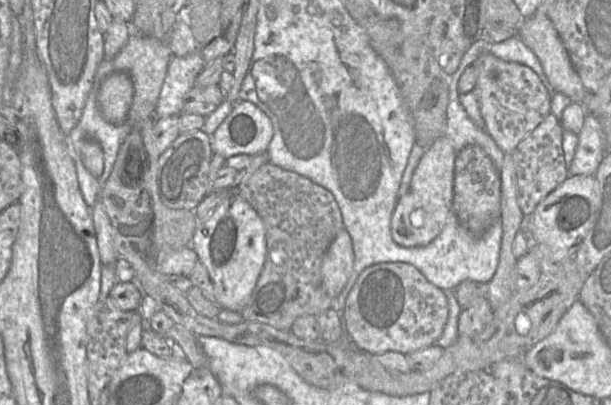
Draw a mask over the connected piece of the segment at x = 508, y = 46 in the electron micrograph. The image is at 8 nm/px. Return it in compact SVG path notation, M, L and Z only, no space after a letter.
M514 35L502 42L491 43L488 51L504 61L516 62L530 67L539 76L541 82L551 94L555 92L543 71L539 58L523 43L518 35Z

